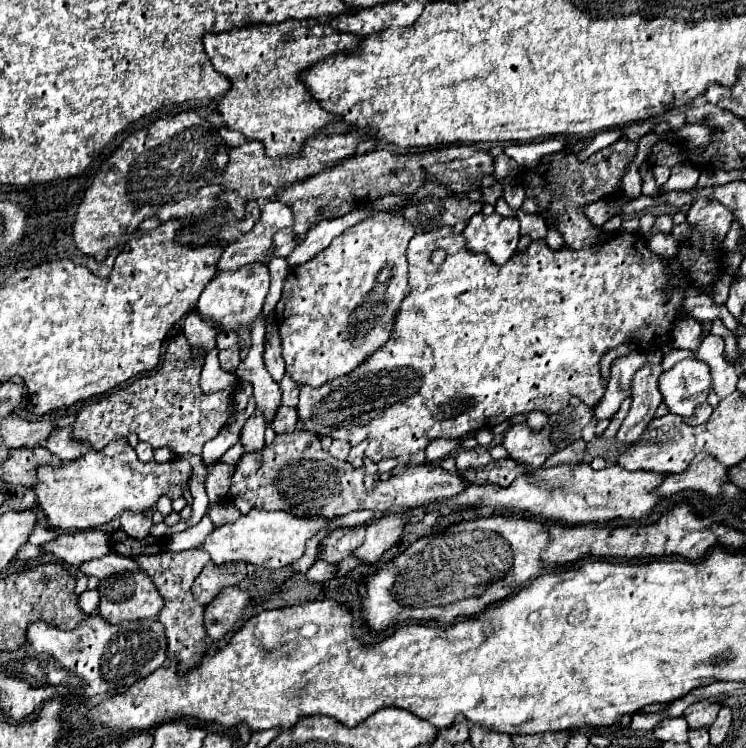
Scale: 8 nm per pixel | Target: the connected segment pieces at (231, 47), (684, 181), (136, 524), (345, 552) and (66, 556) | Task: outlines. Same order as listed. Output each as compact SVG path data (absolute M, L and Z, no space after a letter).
M288 19L276 25L256 23L240 29L234 27L226 33L204 33L202 43L214 69L230 81L230 91L216 107L216 111L224 121L224 127L232 131L240 131L248 141L260 141L268 157L282 157L282 155L298 153L298 149L308 137L312 137L320 127L330 125L334 121L334 117L328 111L324 111L318 105L318 101L308 93L308 89L300 81L300 71L334 53L356 49L360 37L352 37L350 33L334 33L334 29L328 23L320 23L316 19L304 19L304 21Z
M678 163L672 167L672 175L668 179L666 185L662 185L660 189L664 191L694 191L694 185L700 177L700 171L692 165L692 163Z
M124 511L120 515L120 529L132 537L132 539L146 539L150 535L152 529L152 519L146 517L144 513L132 513L132 511Z
M366 525L332 531L320 545L320 559L328 563L340 563L344 557L348 557L364 543L364 531Z
M100 529L92 531L66 531L56 535L52 541L40 545L42 551L56 555L58 559L70 563L70 565L80 565L84 561L104 557L108 555L110 549L110 535Z

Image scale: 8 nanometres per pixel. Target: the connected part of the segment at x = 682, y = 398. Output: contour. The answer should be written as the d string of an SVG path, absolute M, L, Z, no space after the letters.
M684 359L658 379L662 403L668 407L668 413L682 417L688 417L696 405L708 399L710 385L710 367L698 359Z

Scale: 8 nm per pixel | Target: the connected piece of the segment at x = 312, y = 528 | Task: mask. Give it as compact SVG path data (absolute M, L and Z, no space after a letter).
M252 509L234 523L214 527L212 533L200 545L200 549L208 551L216 565L246 561L252 565L262 565L264 569L278 569L298 561L304 553L306 541L328 525L330 521L306 521L300 517L292 517L284 511Z

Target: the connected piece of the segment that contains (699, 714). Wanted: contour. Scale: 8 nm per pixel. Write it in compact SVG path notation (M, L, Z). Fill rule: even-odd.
M700 701L690 705L684 711L684 719L688 721L690 729L700 729L700 727L710 727L720 711L720 703L712 703L712 701Z

